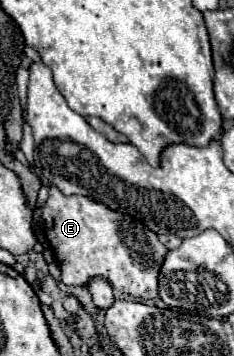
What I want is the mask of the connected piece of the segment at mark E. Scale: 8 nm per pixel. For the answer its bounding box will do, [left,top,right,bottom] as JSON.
[41,185,169,299]

